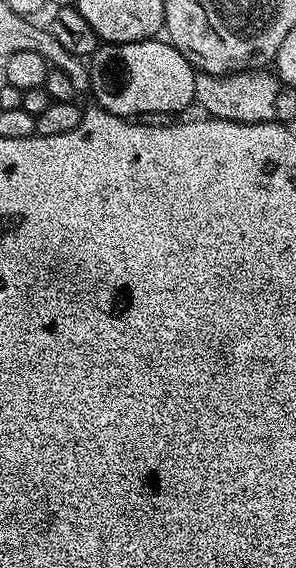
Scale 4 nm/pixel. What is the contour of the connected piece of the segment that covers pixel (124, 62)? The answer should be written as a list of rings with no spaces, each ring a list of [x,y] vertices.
[[[166,39],[134,41],[120,45],[103,43],[91,54],[89,64],[91,64],[91,93],[95,96],[94,104],[118,117],[135,119],[140,113],[149,111],[165,111],[179,115],[182,114],[182,109],[196,104],[197,70],[189,63],[189,59],[185,59],[185,55],[181,51],[177,51],[174,45]]]

